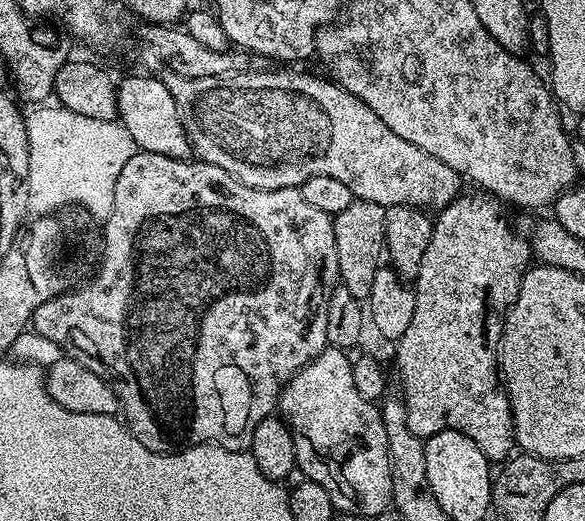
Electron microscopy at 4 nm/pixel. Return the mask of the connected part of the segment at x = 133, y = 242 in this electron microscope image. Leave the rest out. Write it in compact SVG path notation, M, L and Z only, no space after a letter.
M136 150L135 155L125 161L121 177L117 177L117 185L113 189L113 209L102 227L103 264L99 272L63 295L40 303L29 316L30 326L35 333L56 342L66 358L75 359L85 365L85 369L110 382L119 398L119 409L127 430L133 438L141 441L141 445L145 445L145 449L169 452L212 443L214 447L224 447L230 451L248 450L253 441L253 429L257 429L259 422L265 421L265 417L276 410L284 385L329 345L325 333L329 296L319 275L335 277L339 274L332 216L309 205L297 187L272 191L253 189L237 182L218 165Z

